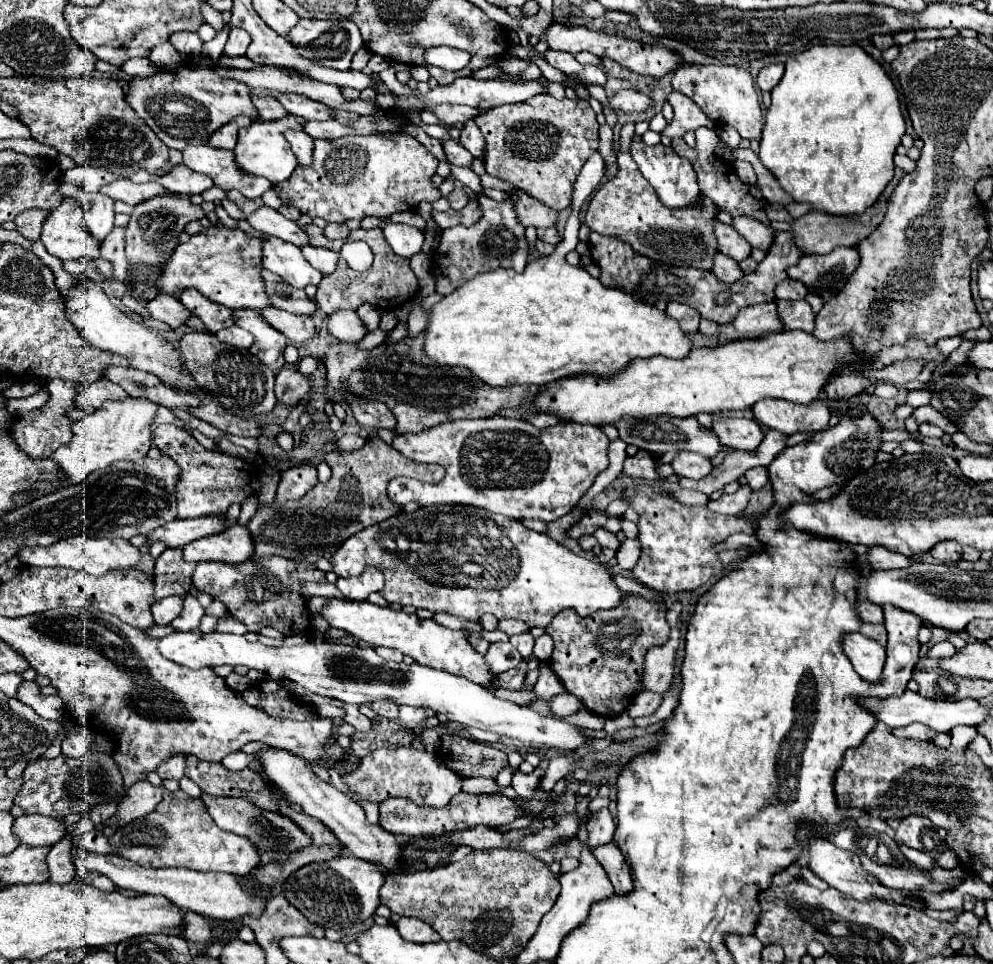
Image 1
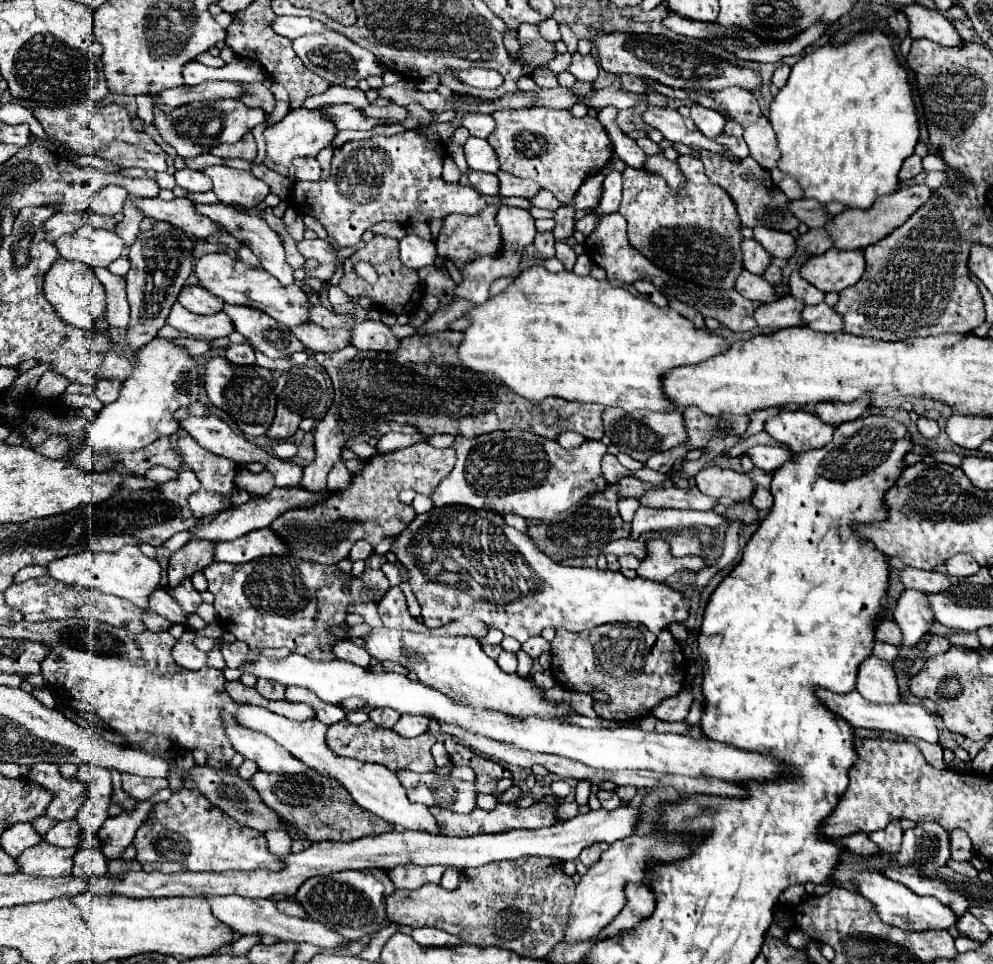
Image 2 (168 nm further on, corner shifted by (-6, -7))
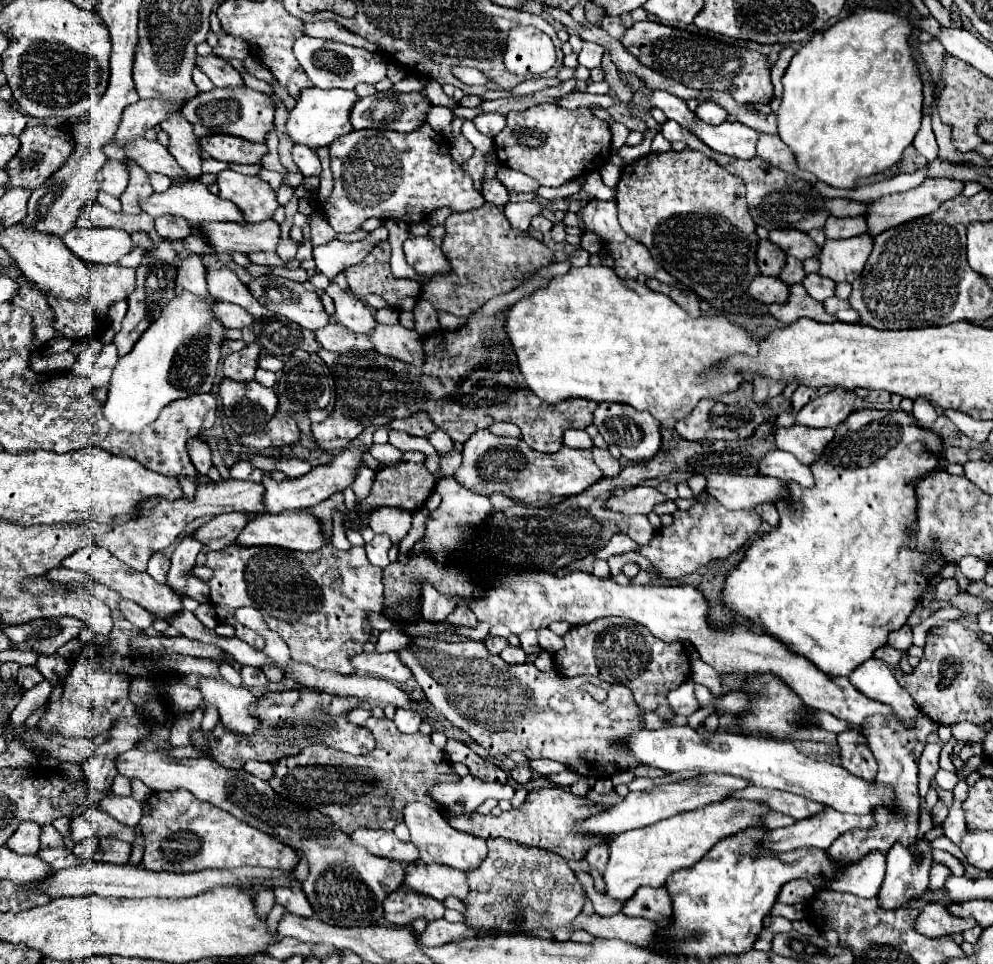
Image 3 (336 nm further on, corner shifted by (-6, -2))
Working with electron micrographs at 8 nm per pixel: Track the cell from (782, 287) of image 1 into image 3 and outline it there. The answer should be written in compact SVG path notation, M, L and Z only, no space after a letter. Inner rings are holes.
M807 274L801 284L807 290L807 294L819 302L823 302L825 298L831 298L835 290L835 282L829 278L821 278L819 274Z

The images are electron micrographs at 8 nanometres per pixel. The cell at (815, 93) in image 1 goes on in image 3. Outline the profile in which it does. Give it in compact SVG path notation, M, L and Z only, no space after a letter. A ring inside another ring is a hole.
M859 10L857 14L849 16L849 18L843 18L839 20L837 24L833 24L829 30L825 30L819 38L813 36L803 48L799 48L799 52L793 56L785 76L783 76L783 96L781 96L781 106L779 110L775 112L777 114L777 128L779 128L779 138L793 150L795 158L797 158L797 166L801 170L807 170L811 174L817 176L817 180L829 184L829 186L835 186L835 188L855 188L857 180L859 178L869 178L873 174L879 174L891 166L895 166L901 156L903 156L903 150L913 142L917 130L921 128L921 106L923 106L923 82L919 78L919 72L917 72L917 66L913 62L913 56L911 56L911 48L909 48L909 38L911 34L911 24L907 18L901 18L897 14L891 14L891 12L883 12L883 10Z

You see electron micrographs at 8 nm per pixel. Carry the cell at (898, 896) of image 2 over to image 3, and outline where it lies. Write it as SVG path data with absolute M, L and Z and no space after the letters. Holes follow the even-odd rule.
M925 902L925 908L921 908L917 920L915 920L915 930L925 936L947 936L955 932L963 932L967 928L973 928L977 922L973 918L959 918L953 916L945 904L941 902Z

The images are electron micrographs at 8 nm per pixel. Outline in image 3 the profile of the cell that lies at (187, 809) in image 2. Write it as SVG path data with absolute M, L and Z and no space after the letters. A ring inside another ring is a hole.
M173 790L173 792L153 792L151 798L143 802L143 818L139 822L143 840L145 840L145 854L143 866L149 870L169 870L169 872L193 872L205 868L239 868L239 866L265 866L265 868L279 868L291 872L299 856L291 846L285 846L277 838L233 818L229 812L193 798L189 790Z

